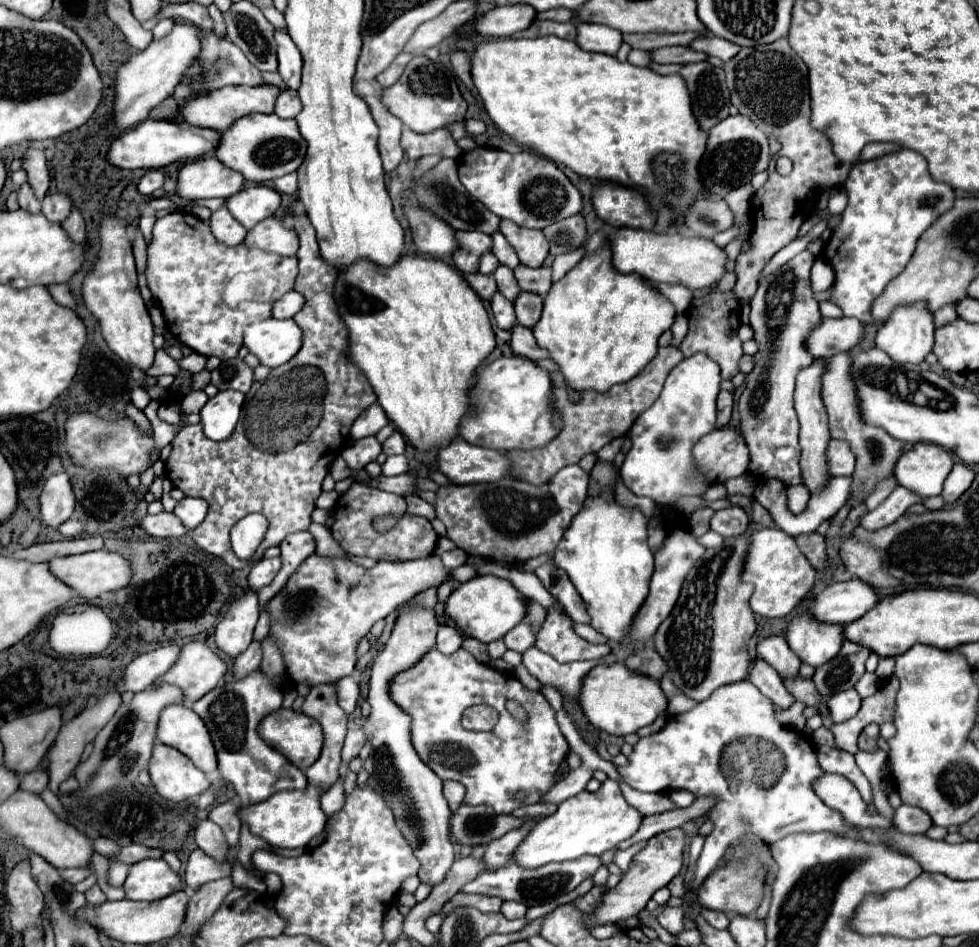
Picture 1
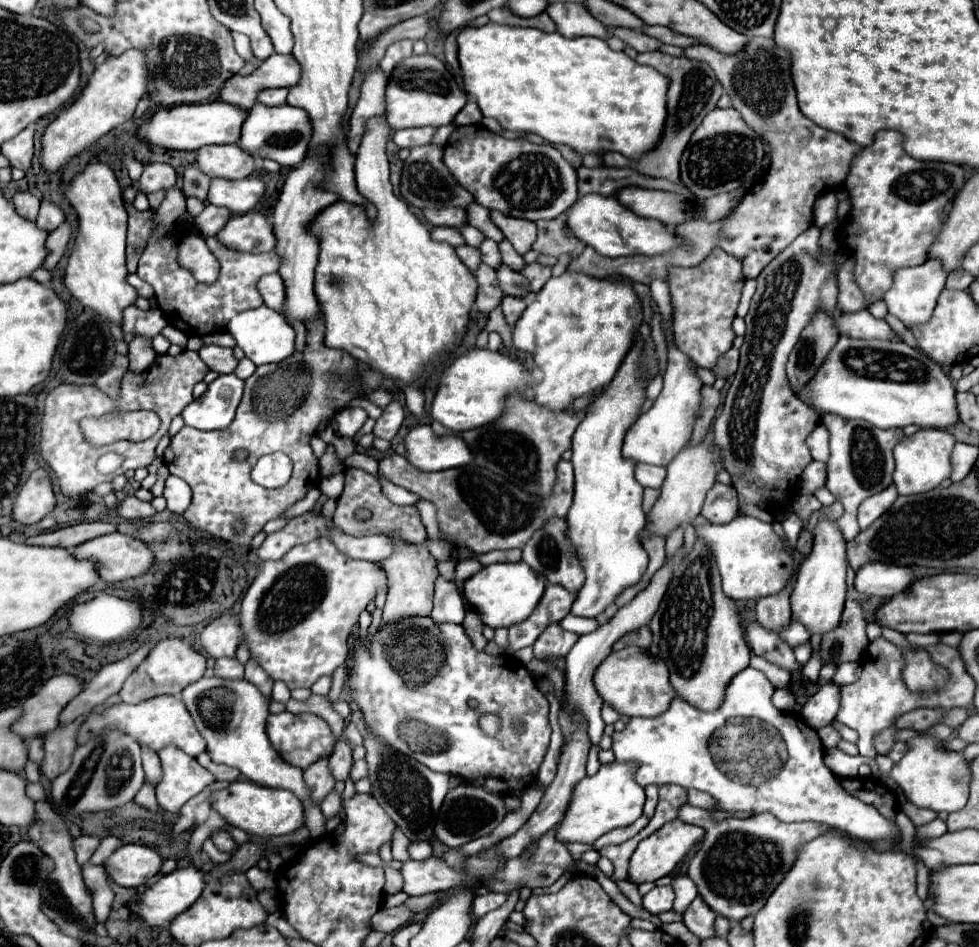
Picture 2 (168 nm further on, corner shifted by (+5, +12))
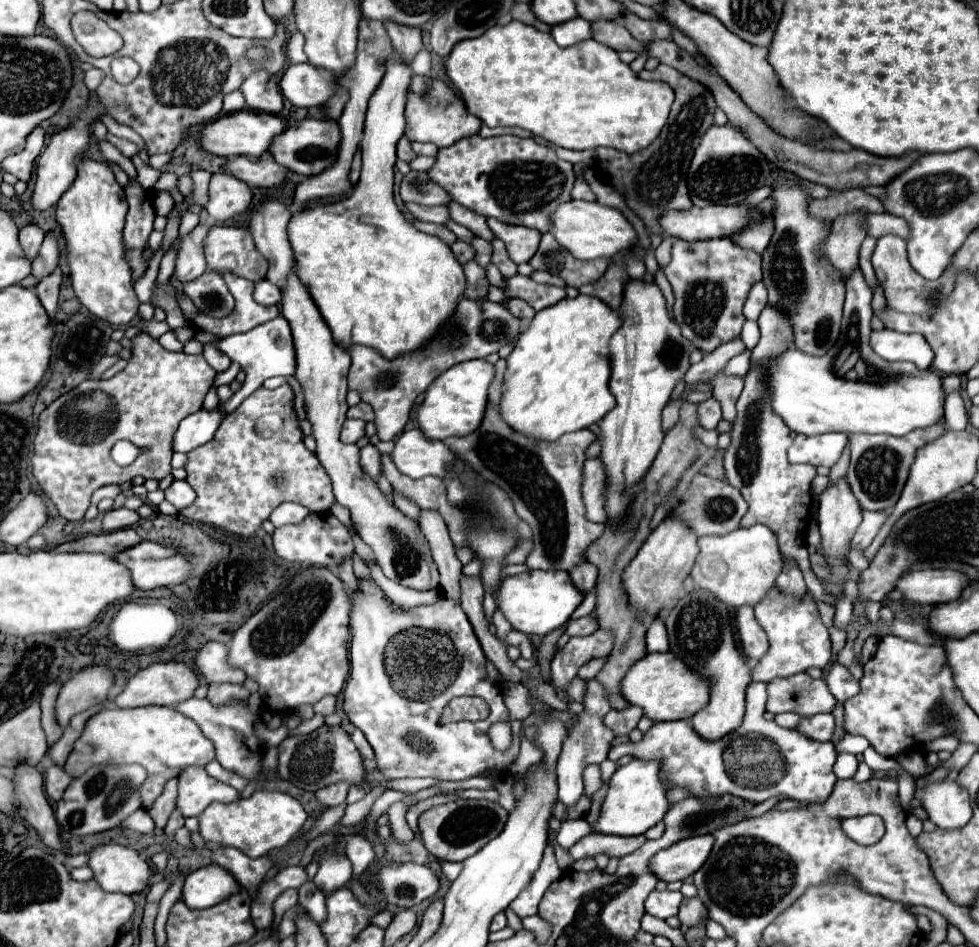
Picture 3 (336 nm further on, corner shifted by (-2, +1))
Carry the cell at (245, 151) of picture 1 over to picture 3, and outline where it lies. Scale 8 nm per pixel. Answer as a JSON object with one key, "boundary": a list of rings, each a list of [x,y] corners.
{"boundary":[[[304,118],[294,126],[288,126],[284,132],[280,132],[280,136],[272,140],[268,152],[278,164],[288,168],[290,172],[312,176],[312,174],[320,174],[322,168],[328,168],[332,164],[332,160],[336,158],[334,154],[338,148],[338,140],[340,140],[340,128],[336,122]]]}

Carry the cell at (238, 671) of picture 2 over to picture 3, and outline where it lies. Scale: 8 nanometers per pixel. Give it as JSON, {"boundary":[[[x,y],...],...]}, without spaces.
{"boundary":[[[210,684],[208,688],[208,700],[212,704],[224,704],[230,698],[236,700],[248,700],[250,692],[242,684]]]}

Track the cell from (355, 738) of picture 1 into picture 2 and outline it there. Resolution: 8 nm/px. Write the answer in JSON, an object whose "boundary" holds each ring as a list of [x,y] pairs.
{"boundary":[[[339,739],[335,745],[335,753],[329,757],[329,771],[335,781],[347,781],[349,771],[353,765],[351,747],[345,743],[345,739]]]}

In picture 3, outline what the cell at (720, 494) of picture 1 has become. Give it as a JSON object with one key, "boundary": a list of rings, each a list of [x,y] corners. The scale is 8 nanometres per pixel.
{"boundary":[[[656,616],[646,632],[646,650],[648,653],[668,652],[668,637],[664,621]]]}

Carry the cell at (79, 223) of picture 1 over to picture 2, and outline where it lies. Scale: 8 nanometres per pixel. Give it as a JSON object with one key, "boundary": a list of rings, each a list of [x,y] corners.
{"boundary":[[[63,223],[59,229],[55,229],[55,233],[51,233],[47,237],[47,243],[45,243],[45,249],[47,249],[47,257],[43,261],[43,269],[51,271],[59,259],[63,257],[65,249],[67,249],[67,243],[69,243],[69,237],[71,237],[71,227],[67,223]]]}

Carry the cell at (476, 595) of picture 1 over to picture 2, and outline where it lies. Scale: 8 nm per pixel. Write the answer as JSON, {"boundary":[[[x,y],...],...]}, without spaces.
{"boundary":[[[495,563],[483,567],[477,575],[467,579],[463,583],[465,599],[475,607],[475,611],[481,615],[481,621],[493,629],[497,627],[509,627],[515,623],[525,621],[535,607],[539,605],[545,591],[545,577],[533,571],[527,563]]]}

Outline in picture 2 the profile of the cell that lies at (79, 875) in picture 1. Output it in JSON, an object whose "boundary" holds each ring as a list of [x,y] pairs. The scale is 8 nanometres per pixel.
{"boundary":[[[81,835],[75,839],[75,853],[77,853],[77,861],[79,865],[87,863],[91,859],[91,855],[95,853],[95,849],[99,847],[99,837],[91,837],[91,835]]]}

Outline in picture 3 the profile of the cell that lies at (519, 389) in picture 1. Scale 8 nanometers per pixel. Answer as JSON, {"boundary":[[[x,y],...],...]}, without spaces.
{"boundary":[[[468,360],[446,370],[428,388],[424,402],[418,410],[418,422],[422,432],[428,438],[436,440],[446,440],[450,436],[466,436],[474,432],[474,428],[478,428],[478,424],[482,422],[488,400],[488,386],[492,380],[494,364],[490,364],[488,360]]]}

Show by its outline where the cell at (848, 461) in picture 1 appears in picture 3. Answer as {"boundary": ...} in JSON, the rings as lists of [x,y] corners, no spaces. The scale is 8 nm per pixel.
{"boundary":[[[798,434],[792,448],[788,450],[788,460],[794,464],[832,468],[842,456],[846,442],[848,442],[846,434],[822,434],[822,436]]]}

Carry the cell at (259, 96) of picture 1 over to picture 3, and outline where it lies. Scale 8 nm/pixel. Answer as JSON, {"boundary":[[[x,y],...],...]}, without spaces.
{"boundary":[[[290,64],[280,82],[280,92],[286,100],[300,108],[312,108],[324,104],[334,92],[334,76],[312,68],[310,64]]]}

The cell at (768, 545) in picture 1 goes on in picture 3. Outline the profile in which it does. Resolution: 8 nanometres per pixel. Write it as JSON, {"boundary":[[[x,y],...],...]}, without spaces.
{"boundary":[[[762,524],[738,528],[724,536],[702,536],[698,538],[698,548],[698,560],[692,568],[694,582],[732,608],[758,604],[758,600],[774,588],[778,572],[782,572],[784,564],[774,532]]]}

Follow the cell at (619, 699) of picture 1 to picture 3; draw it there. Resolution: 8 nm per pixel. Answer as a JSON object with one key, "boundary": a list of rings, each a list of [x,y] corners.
{"boundary":[[[670,652],[646,654],[642,660],[632,664],[624,674],[618,692],[630,706],[640,706],[644,716],[652,722],[666,720],[688,720],[708,702],[708,682],[694,676],[682,660],[674,658]]]}

